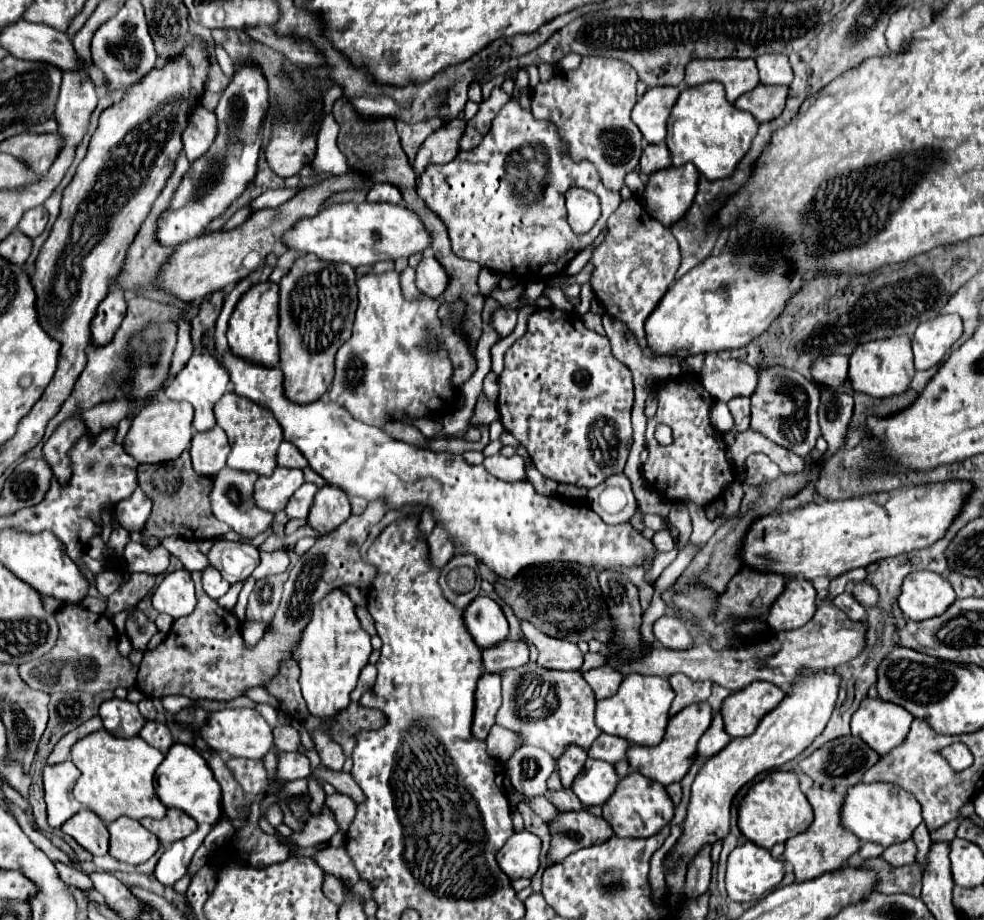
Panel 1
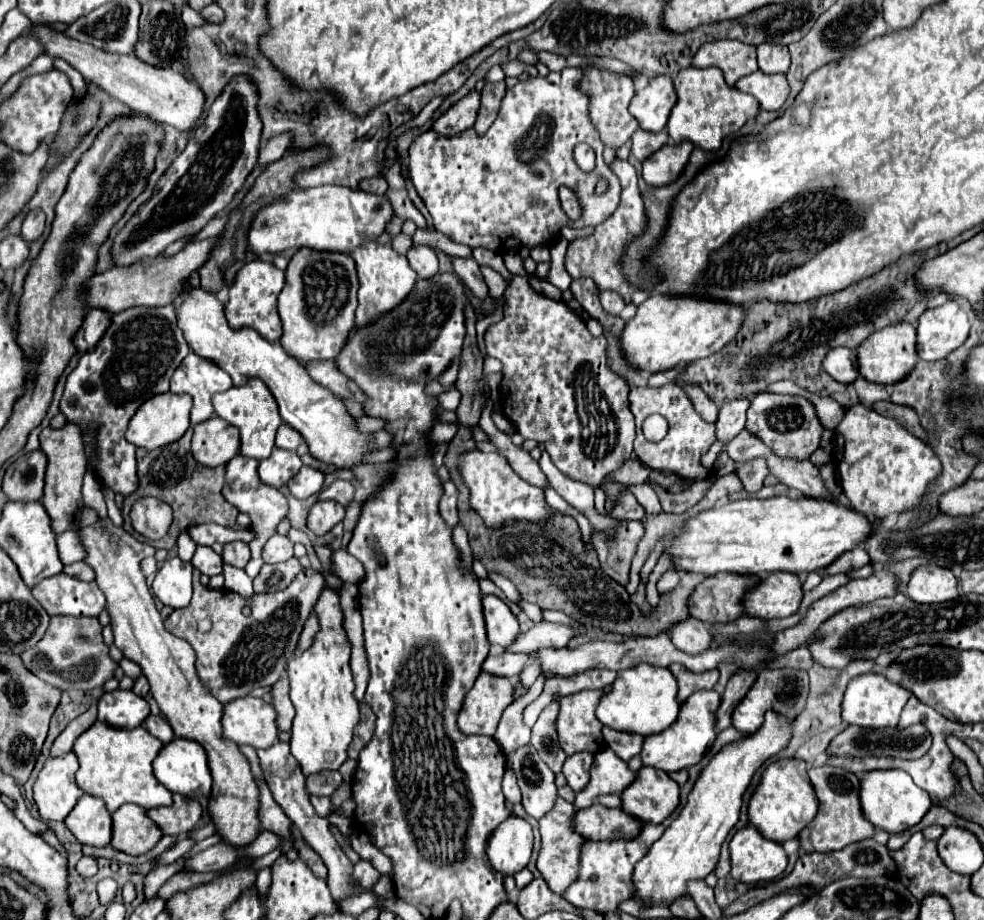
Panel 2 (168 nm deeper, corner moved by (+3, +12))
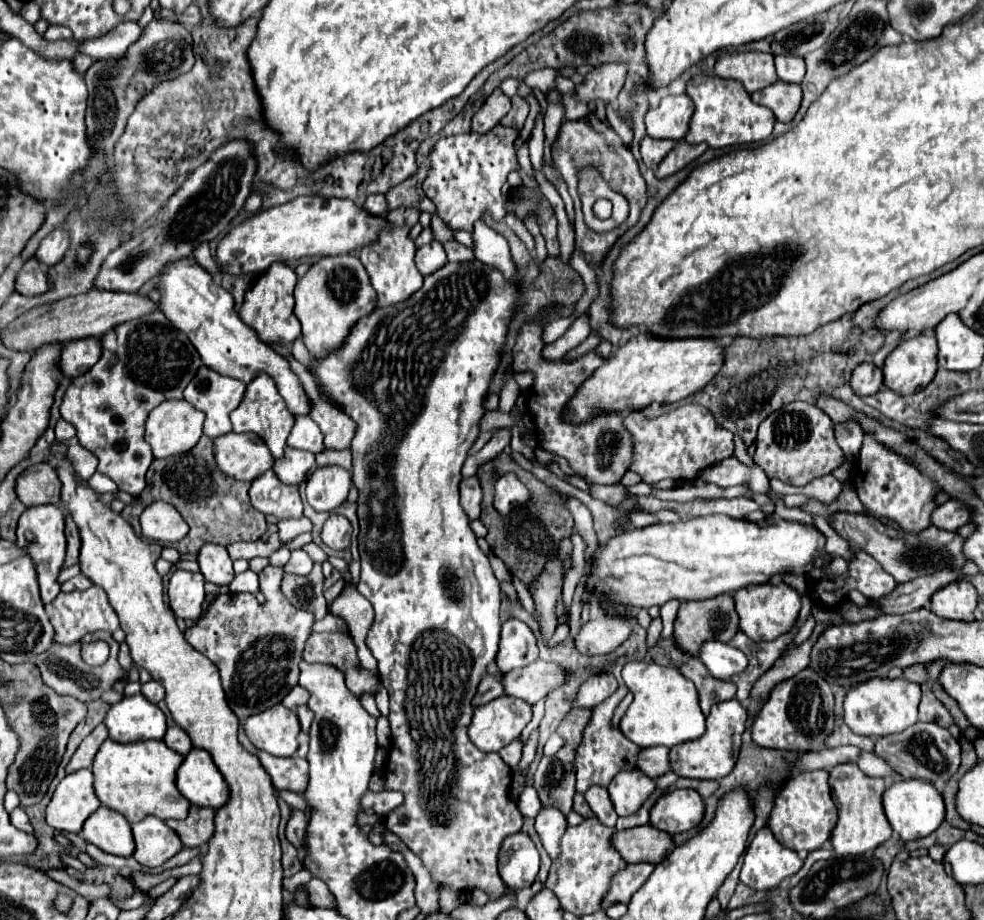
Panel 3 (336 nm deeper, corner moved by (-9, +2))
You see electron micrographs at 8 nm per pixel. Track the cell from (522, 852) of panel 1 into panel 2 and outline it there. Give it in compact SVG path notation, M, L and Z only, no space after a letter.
M510 815L494 829L486 845L486 855L492 867L502 875L522 871L532 855L532 827L526 819Z

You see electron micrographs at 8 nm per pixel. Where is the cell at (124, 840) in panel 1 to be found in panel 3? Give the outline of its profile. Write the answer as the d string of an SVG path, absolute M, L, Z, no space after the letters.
M146 817L134 823L132 835L136 843L132 857L144 867L158 867L182 849L178 835L156 817Z

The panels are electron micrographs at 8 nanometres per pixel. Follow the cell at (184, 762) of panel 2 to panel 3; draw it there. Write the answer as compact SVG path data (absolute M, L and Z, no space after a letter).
M192 749L184 757L176 773L176 787L192 805L220 809L228 801L228 785L210 753L202 749Z

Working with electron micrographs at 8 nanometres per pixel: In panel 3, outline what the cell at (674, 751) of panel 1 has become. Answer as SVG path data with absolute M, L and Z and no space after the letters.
M722 701L716 703L706 717L706 731L702 737L694 741L686 741L680 745L674 745L670 749L670 767L678 777L690 777L690 779L722 779L728 775L738 759L740 741L744 733L744 723L748 719L746 709L736 701Z

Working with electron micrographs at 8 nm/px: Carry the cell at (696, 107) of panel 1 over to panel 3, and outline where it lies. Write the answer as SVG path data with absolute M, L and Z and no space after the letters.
M696 75L690 83L686 83L686 93L694 101L694 115L690 119L690 129L684 137L684 141L690 145L706 141L712 149L720 149L736 143L764 141L774 129L774 113L770 113L770 109L762 105L752 103L742 83L734 79Z

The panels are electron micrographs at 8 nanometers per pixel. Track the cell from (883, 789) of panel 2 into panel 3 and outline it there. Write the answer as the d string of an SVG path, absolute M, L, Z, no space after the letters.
M902 779L902 781L894 781L882 797L882 805L884 805L884 813L886 819L890 823L890 827L904 839L904 841L912 841L912 839L920 839L930 835L942 821L944 821L944 801L942 795L938 793L938 789L934 785L930 785L924 779Z

